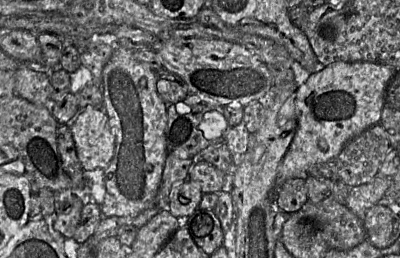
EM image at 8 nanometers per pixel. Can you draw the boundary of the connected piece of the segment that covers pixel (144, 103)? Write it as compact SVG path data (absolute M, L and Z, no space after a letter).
M126 48L116 49L102 71L103 102L101 108L106 112L107 116L109 117L109 123L112 131L115 134L116 139L113 158L108 167L104 170L104 185L106 188L106 194L104 197L104 202L100 205L103 217L134 217L145 209L148 209L149 207L154 205L157 192L161 183L164 163L168 155L166 149L165 129L167 125L167 113L169 105L163 101L157 91L157 75L153 72L153 70L147 63L143 63L136 60L133 57L133 51L139 50L128 50Z

